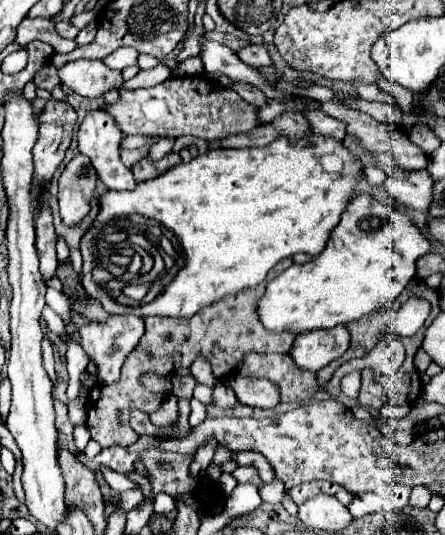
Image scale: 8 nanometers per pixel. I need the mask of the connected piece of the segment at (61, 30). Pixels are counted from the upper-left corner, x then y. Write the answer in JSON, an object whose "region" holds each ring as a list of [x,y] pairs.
{"region":[[[63,20],[63,22],[55,22],[55,30],[57,30],[57,34],[63,36],[63,38],[75,38],[77,32],[79,32],[79,30],[77,30],[71,22],[67,22],[67,20]]]}

